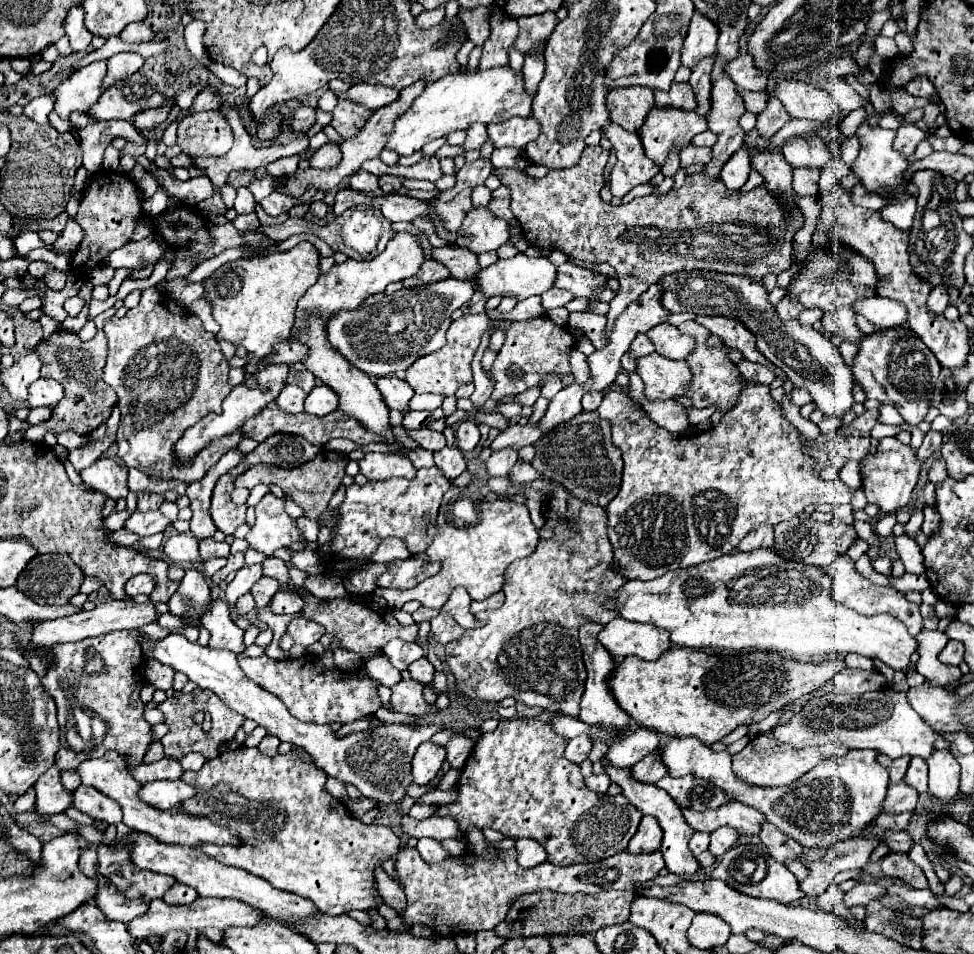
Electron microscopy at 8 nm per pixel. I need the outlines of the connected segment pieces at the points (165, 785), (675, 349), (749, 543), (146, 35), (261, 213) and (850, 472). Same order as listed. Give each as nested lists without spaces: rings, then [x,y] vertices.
[[[156,780],[156,782],[144,784],[138,792],[142,802],[162,812],[180,806],[182,800],[190,798],[192,794],[194,794],[194,788],[182,780]]]
[[[668,322],[650,328],[650,332],[646,334],[656,346],[656,352],[672,360],[684,360],[694,348],[694,340],[690,336],[684,336],[676,326]]]
[[[758,526],[754,532],[750,532],[740,544],[738,550],[740,552],[752,552],[758,548],[772,548],[774,544],[774,530],[772,526]]]
[[[134,22],[134,24],[128,24],[128,26],[120,32],[120,40],[122,40],[122,42],[128,42],[128,44],[150,42],[150,40],[152,40],[152,30],[150,30],[150,26],[146,26],[144,22]]]
[[[256,203],[256,210],[255,210],[257,217],[261,224],[263,225],[276,225],[281,224],[286,221],[286,219],[289,218],[288,213],[281,214],[277,217],[271,217],[268,214],[265,213],[265,211],[262,209],[259,203]]]
[[[847,462],[840,470],[840,478],[851,490],[859,489],[861,487],[859,463]]]

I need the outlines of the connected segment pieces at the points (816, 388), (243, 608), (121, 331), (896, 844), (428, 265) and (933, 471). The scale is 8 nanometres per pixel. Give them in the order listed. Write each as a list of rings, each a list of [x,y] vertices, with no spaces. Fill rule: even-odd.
[[[698,270],[698,272],[676,272],[676,274],[668,274],[660,280],[662,284],[662,304],[672,312],[694,312],[698,316],[728,316],[728,318],[736,318],[740,320],[748,330],[752,330],[756,334],[756,344],[760,348],[762,354],[766,354],[766,358],[770,362],[774,362],[780,370],[784,370],[784,374],[792,380],[794,386],[798,388],[806,388],[816,406],[826,414],[826,416],[838,416],[842,418],[848,410],[852,410],[854,406],[854,398],[852,398],[852,388],[854,388],[854,376],[852,370],[844,364],[838,348],[818,330],[814,330],[812,326],[802,326],[798,320],[792,320],[790,324],[782,324],[776,316],[776,310],[768,304],[768,292],[764,286],[756,284],[754,280],[746,278],[746,276],[732,276],[732,274],[718,274],[718,272],[706,272],[706,270]]]
[[[248,592],[248,594],[244,594],[244,596],[238,600],[238,604],[236,604],[236,614],[238,614],[238,616],[246,616],[250,610],[254,610],[254,598],[252,598],[250,592]]]
[[[156,288],[144,290],[140,304],[130,308],[124,318],[106,320],[104,332],[108,338],[104,382],[116,390],[120,408],[118,458],[128,468],[154,470],[162,480],[174,478],[186,484],[200,480],[224,452],[242,440],[242,434],[236,432],[218,444],[210,444],[190,468],[178,468],[172,458],[172,446],[182,432],[208,412],[220,412],[222,400],[232,390],[228,384],[230,366],[214,334],[204,330],[198,316]]]
[[[888,830],[888,832],[884,832],[880,844],[886,844],[892,852],[894,852],[894,850],[896,850],[896,852],[908,852],[910,846],[912,846],[912,838],[910,838],[910,834],[904,832],[904,830],[902,830],[902,832]]]
[[[426,260],[426,262],[422,264],[422,268],[418,270],[418,274],[416,274],[416,276],[410,276],[410,278],[406,278],[406,280],[402,280],[402,284],[404,284],[404,286],[432,284],[432,282],[436,282],[438,278],[444,280],[446,276],[450,276],[450,270],[448,270],[446,266],[442,266],[442,264],[434,262],[434,260]]]
[[[936,460],[936,462],[932,464],[932,468],[928,470],[928,478],[930,478],[930,482],[932,482],[934,486],[942,484],[942,482],[948,478],[948,474],[946,474],[946,466],[942,464],[942,460]]]

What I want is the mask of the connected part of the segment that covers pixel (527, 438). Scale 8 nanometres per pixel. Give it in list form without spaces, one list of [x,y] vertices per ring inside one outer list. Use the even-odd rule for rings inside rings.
[[[516,424],[516,426],[510,426],[506,428],[504,432],[500,432],[494,440],[490,440],[490,450],[496,452],[496,450],[502,450],[502,448],[514,448],[514,450],[520,450],[528,444],[536,444],[540,438],[540,432],[538,432],[538,424],[530,426],[530,424]]]

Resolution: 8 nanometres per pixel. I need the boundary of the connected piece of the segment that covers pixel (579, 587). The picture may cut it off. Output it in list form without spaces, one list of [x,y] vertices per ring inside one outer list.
[[[548,480],[550,484],[550,498],[548,498],[548,504],[546,504],[546,516],[544,516],[544,526],[542,530],[552,530],[554,536],[544,540],[540,538],[538,542],[538,548],[534,554],[530,554],[528,558],[522,558],[522,560],[516,560],[508,570],[506,570],[506,588],[504,588],[504,594],[506,594],[506,602],[502,608],[498,610],[490,610],[490,612],[480,612],[476,616],[476,620],[484,622],[484,626],[478,626],[478,628],[472,628],[472,630],[466,630],[462,640],[454,642],[454,644],[446,644],[446,664],[456,680],[456,694],[462,696],[462,698],[468,698],[468,700],[482,700],[482,702],[500,702],[502,698],[506,696],[512,696],[516,702],[522,702],[526,706],[540,706],[548,712],[566,712],[568,716],[578,716],[580,712],[580,698],[584,694],[584,684],[586,684],[586,668],[584,668],[584,660],[582,660],[582,648],[580,648],[580,642],[578,642],[578,628],[582,624],[588,624],[588,622],[610,622],[614,618],[618,618],[616,612],[608,612],[604,606],[602,606],[602,600],[606,598],[612,598],[616,594],[616,590],[624,584],[624,576],[620,576],[618,572],[618,566],[614,566],[614,552],[612,552],[612,544],[608,540],[608,514],[602,506],[598,504],[592,504],[588,500],[580,500],[576,498],[568,488],[564,488],[562,484],[558,482],[552,482]]]

